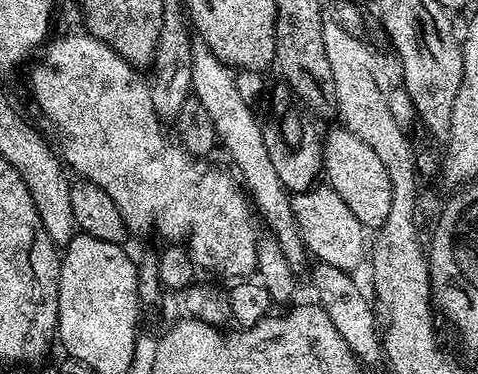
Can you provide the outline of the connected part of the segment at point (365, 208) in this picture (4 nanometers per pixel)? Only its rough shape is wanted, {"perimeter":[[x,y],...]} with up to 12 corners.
{"perimeter":[[346,127],[323,141],[326,184],[364,230],[388,218],[384,164]]}

